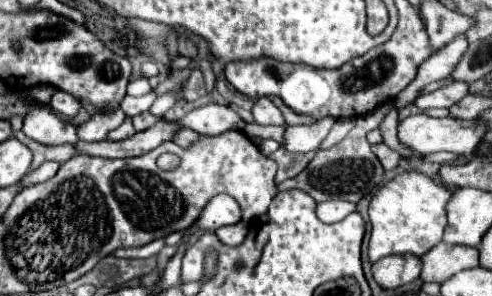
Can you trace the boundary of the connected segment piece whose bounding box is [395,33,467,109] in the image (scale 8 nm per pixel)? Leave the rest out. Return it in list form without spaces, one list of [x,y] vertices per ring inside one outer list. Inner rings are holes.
[[[463,33],[457,35],[457,37],[453,37],[453,39],[451,39],[447,45],[443,45],[439,51],[433,51],[431,57],[421,63],[415,81],[395,97],[395,107],[397,107],[397,109],[403,109],[403,107],[411,105],[411,103],[415,101],[417,93],[419,93],[425,85],[429,85],[431,81],[439,81],[439,79],[449,77],[451,71],[455,69],[455,65],[459,63],[459,59],[463,57],[465,51],[467,51],[467,39],[465,39]]]

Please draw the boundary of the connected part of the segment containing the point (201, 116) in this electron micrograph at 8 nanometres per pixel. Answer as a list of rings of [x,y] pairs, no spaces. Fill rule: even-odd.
[[[205,105],[199,109],[193,109],[177,121],[201,135],[219,135],[229,129],[233,131],[243,131],[245,123],[243,119],[227,105]]]

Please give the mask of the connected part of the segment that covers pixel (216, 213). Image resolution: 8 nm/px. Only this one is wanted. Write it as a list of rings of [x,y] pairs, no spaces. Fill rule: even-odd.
[[[217,195],[207,207],[205,213],[201,213],[201,217],[197,219],[197,229],[219,229],[223,225],[233,225],[241,221],[241,209],[237,205],[237,201],[233,201],[233,197],[229,195]]]

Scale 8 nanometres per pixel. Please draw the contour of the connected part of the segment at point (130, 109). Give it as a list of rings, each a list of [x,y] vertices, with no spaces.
[[[151,91],[149,95],[143,95],[143,97],[125,97],[123,101],[121,101],[121,107],[123,107],[123,111],[129,115],[129,117],[135,117],[135,115],[139,115],[139,113],[145,113],[145,111],[149,111],[149,107],[151,107],[151,103],[157,99],[157,95]]]

